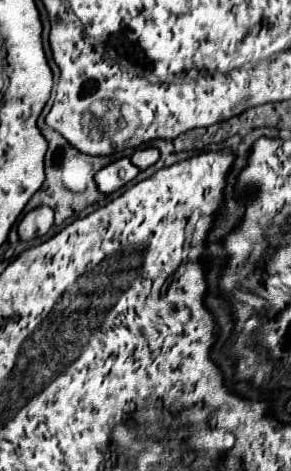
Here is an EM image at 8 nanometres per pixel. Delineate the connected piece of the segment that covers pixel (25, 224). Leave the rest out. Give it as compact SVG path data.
M37 207L29 211L17 225L17 233L21 241L31 241L35 237L43 237L53 225L53 209L51 207Z

